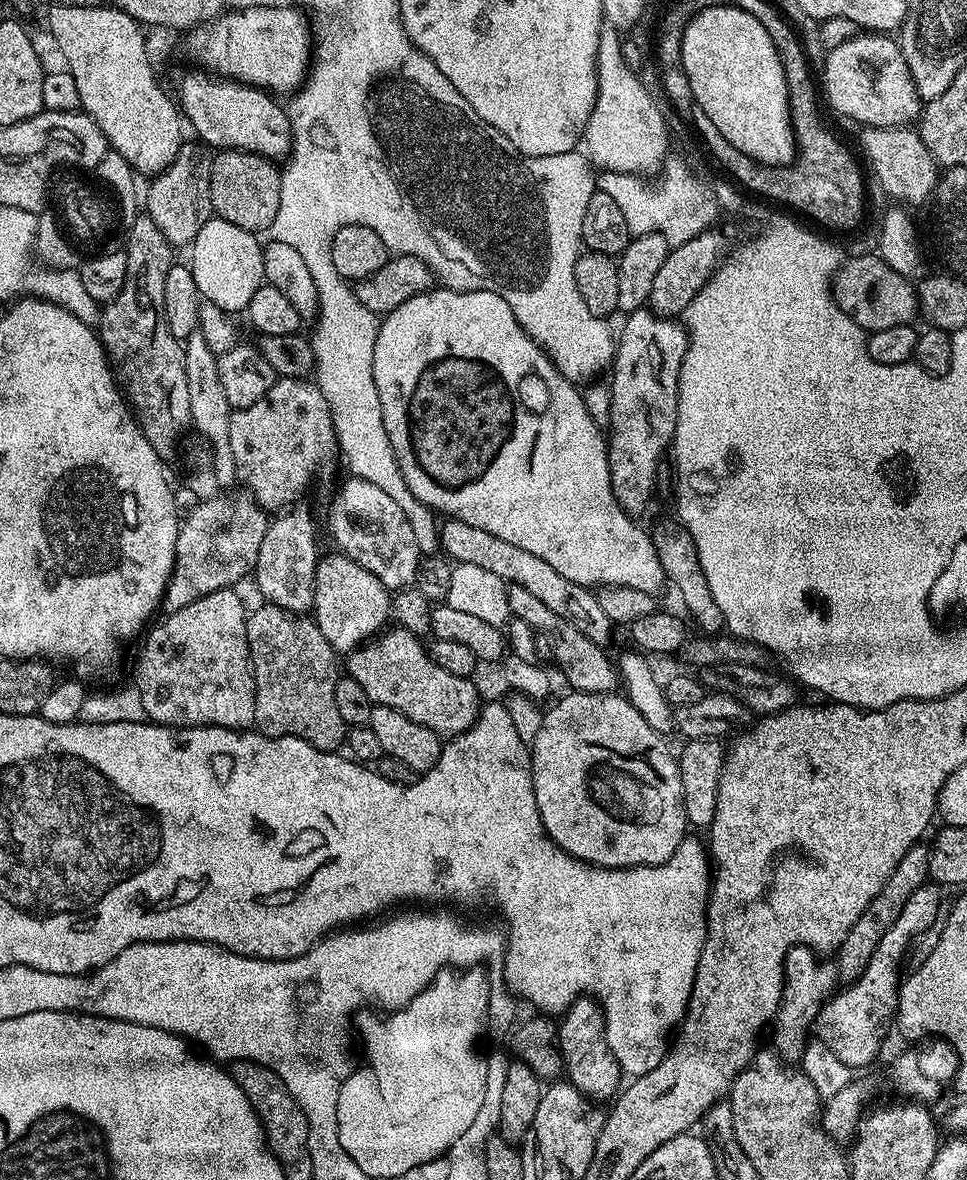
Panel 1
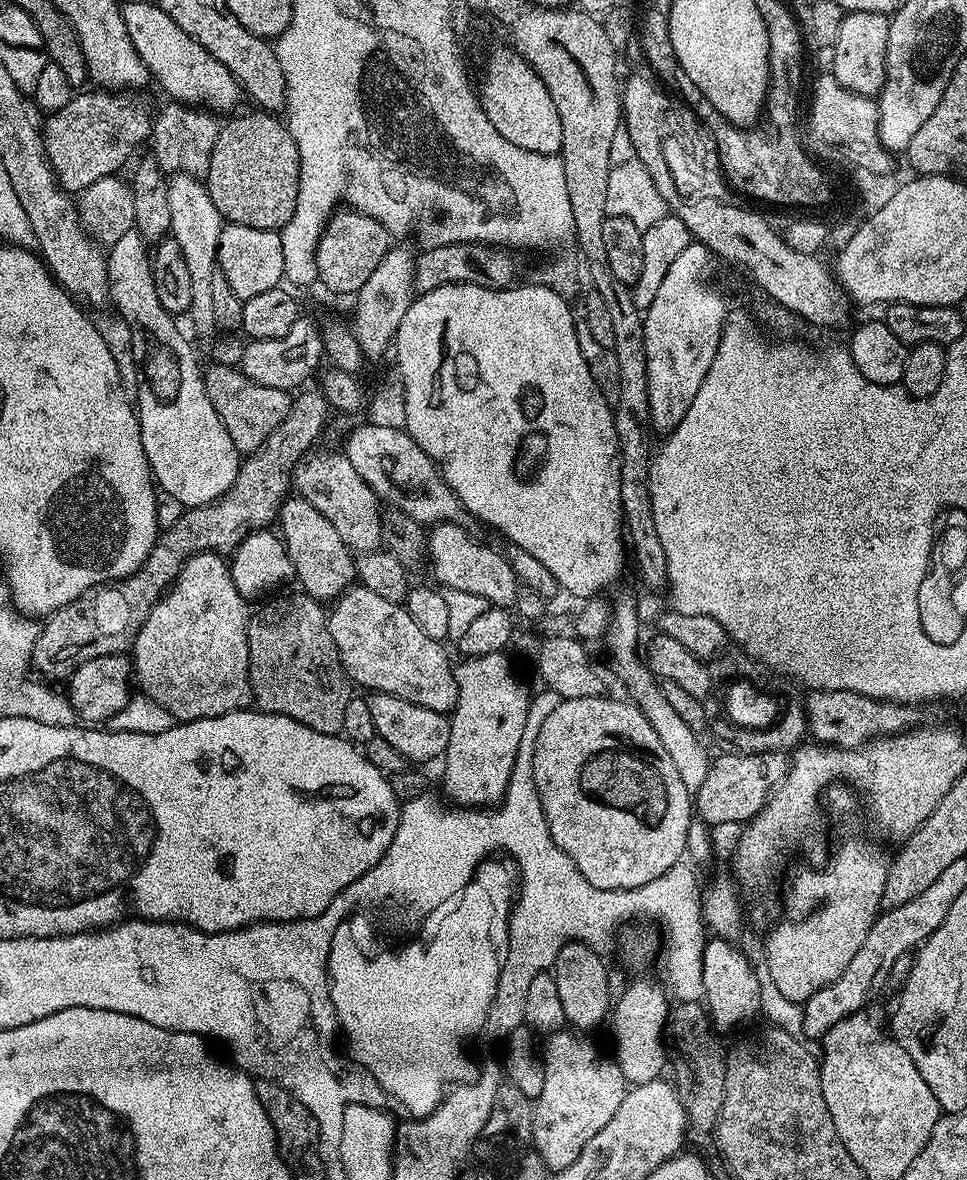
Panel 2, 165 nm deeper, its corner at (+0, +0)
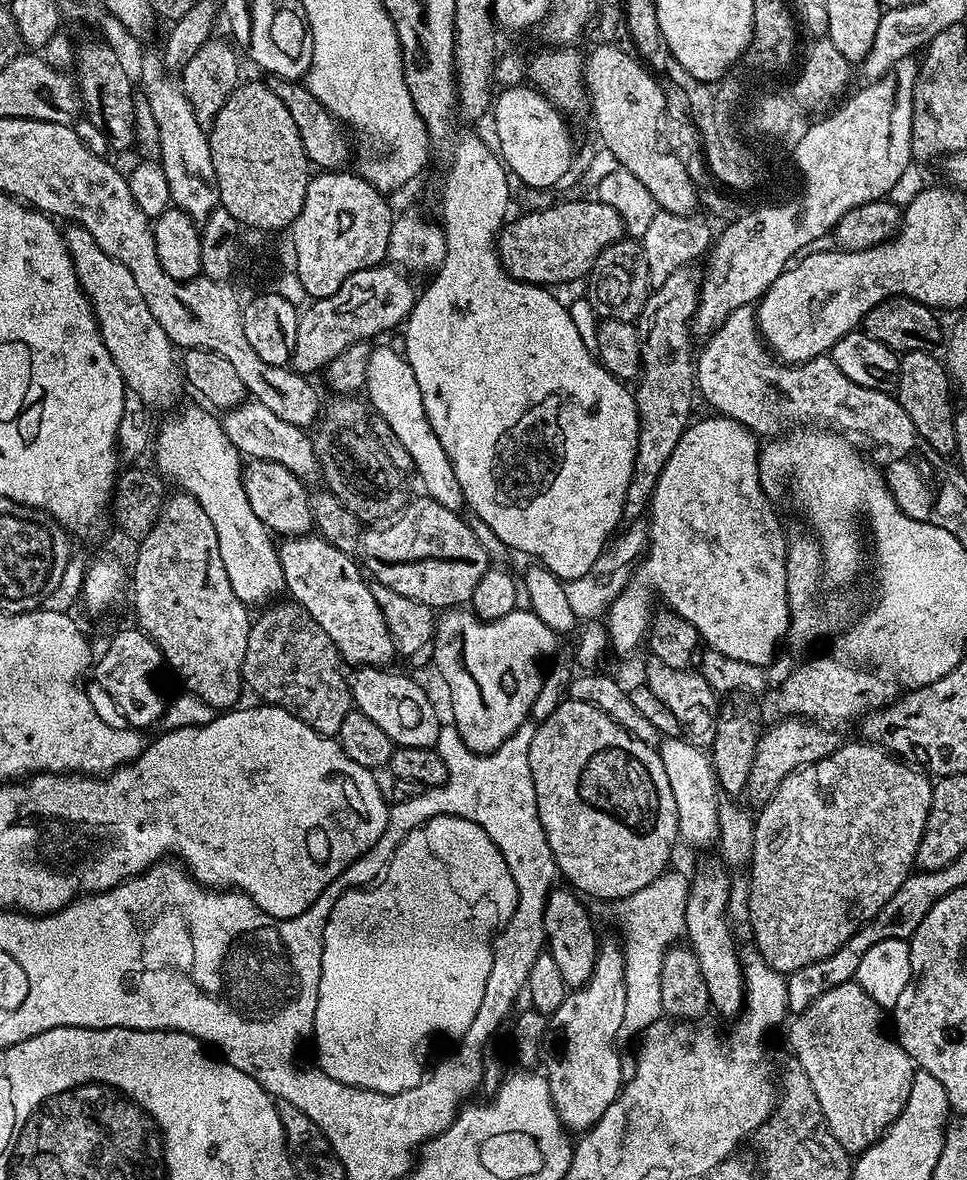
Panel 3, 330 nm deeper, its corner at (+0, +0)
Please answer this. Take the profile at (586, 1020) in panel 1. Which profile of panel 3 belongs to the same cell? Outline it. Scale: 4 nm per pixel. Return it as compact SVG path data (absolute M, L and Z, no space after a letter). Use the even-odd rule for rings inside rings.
M553 887L544 907L546 951L554 958L554 963L558 965L558 970L568 983L569 989L581 988L594 970L598 951L596 928L592 925L592 916L588 913L587 906L583 904L585 901L571 887L560 887Z

